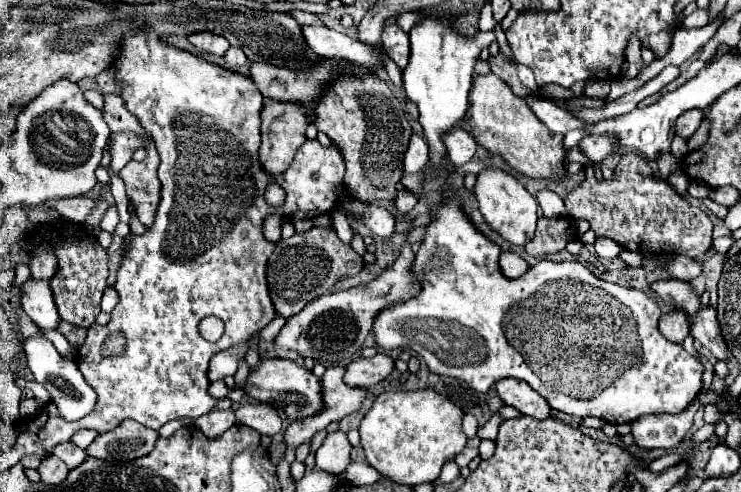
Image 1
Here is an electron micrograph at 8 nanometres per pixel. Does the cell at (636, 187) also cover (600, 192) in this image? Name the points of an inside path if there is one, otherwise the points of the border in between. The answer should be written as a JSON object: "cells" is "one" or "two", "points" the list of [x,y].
{"cells":"one","points":[[636,184]]}

